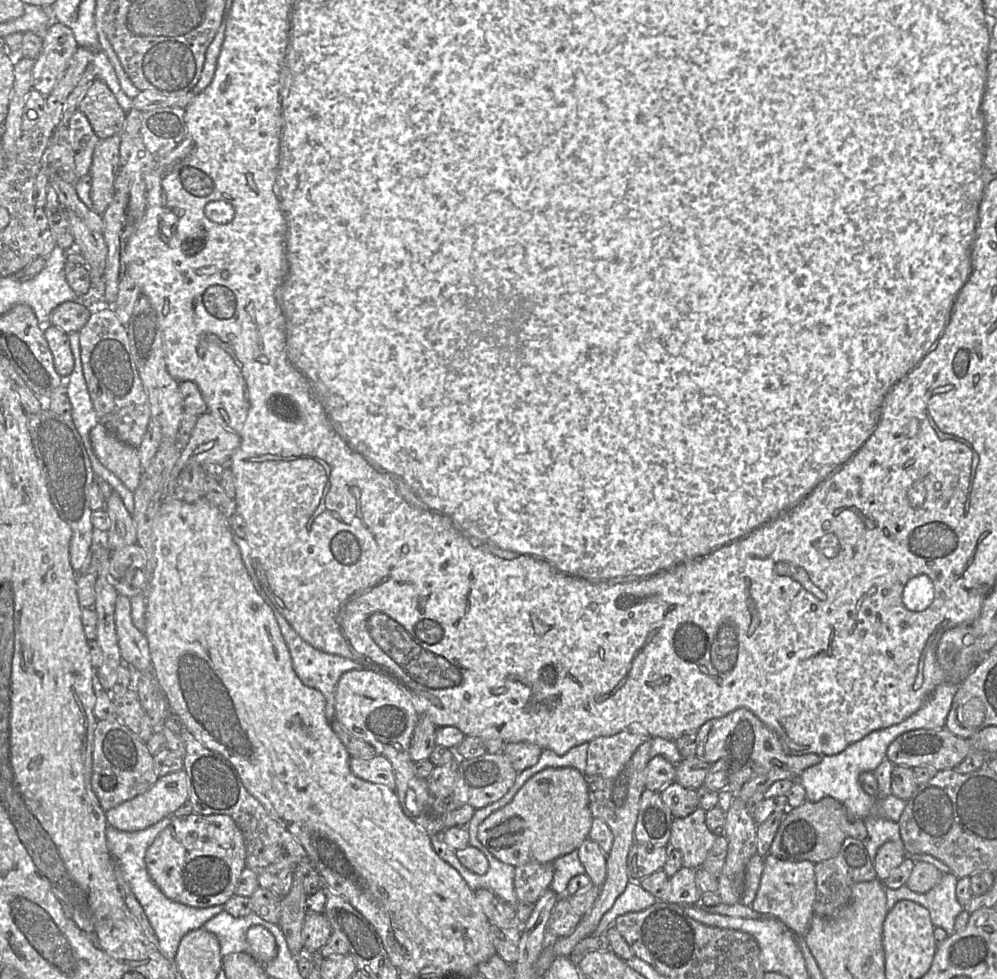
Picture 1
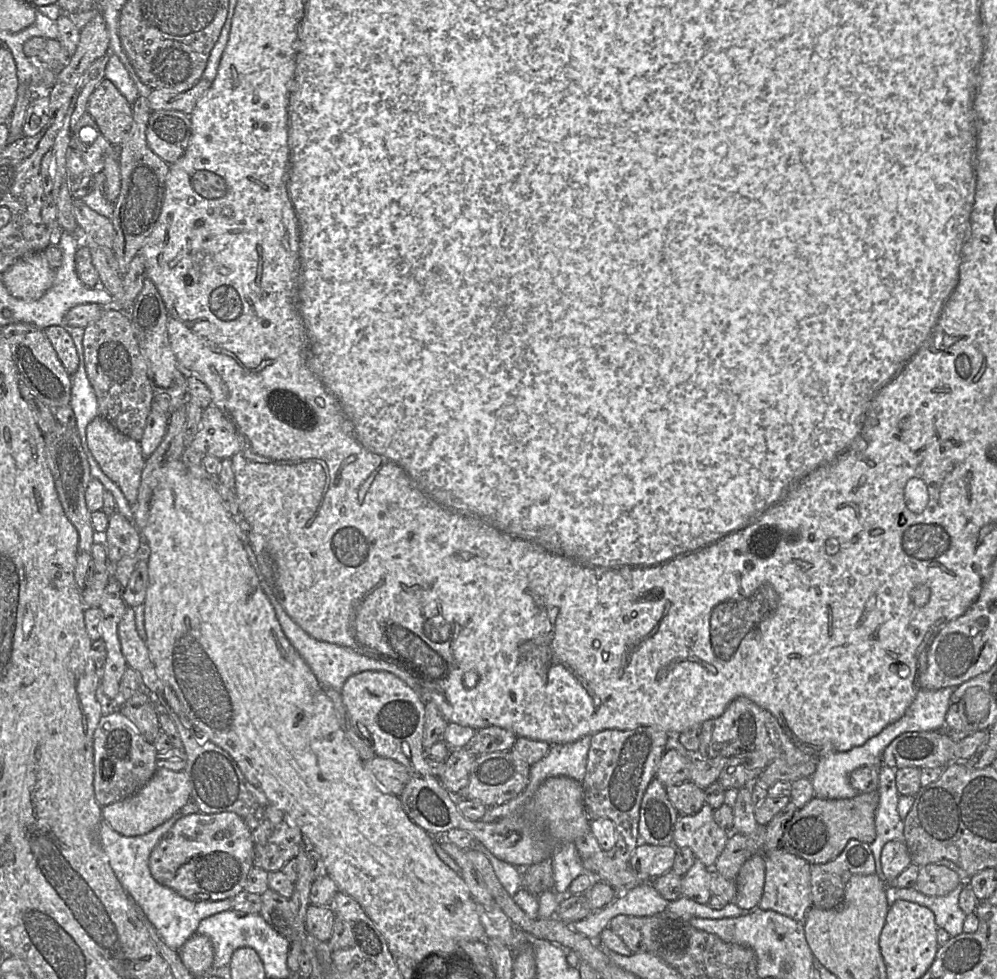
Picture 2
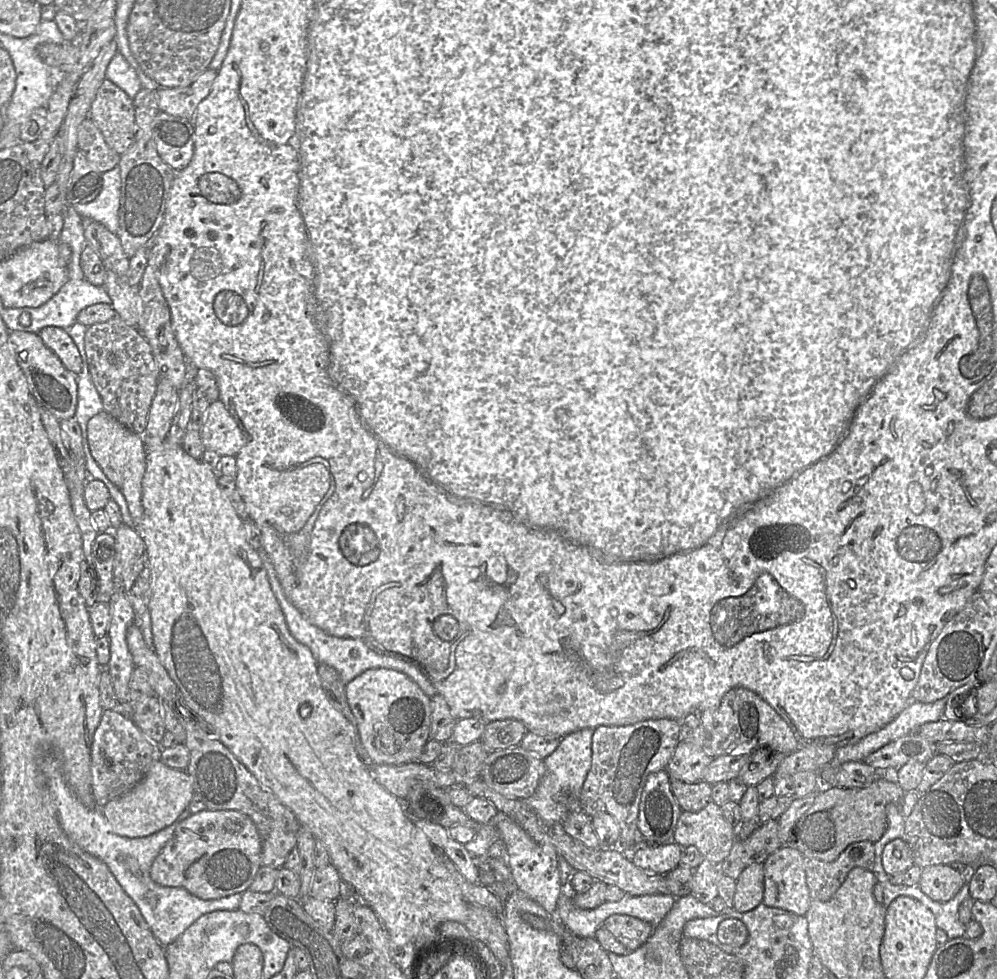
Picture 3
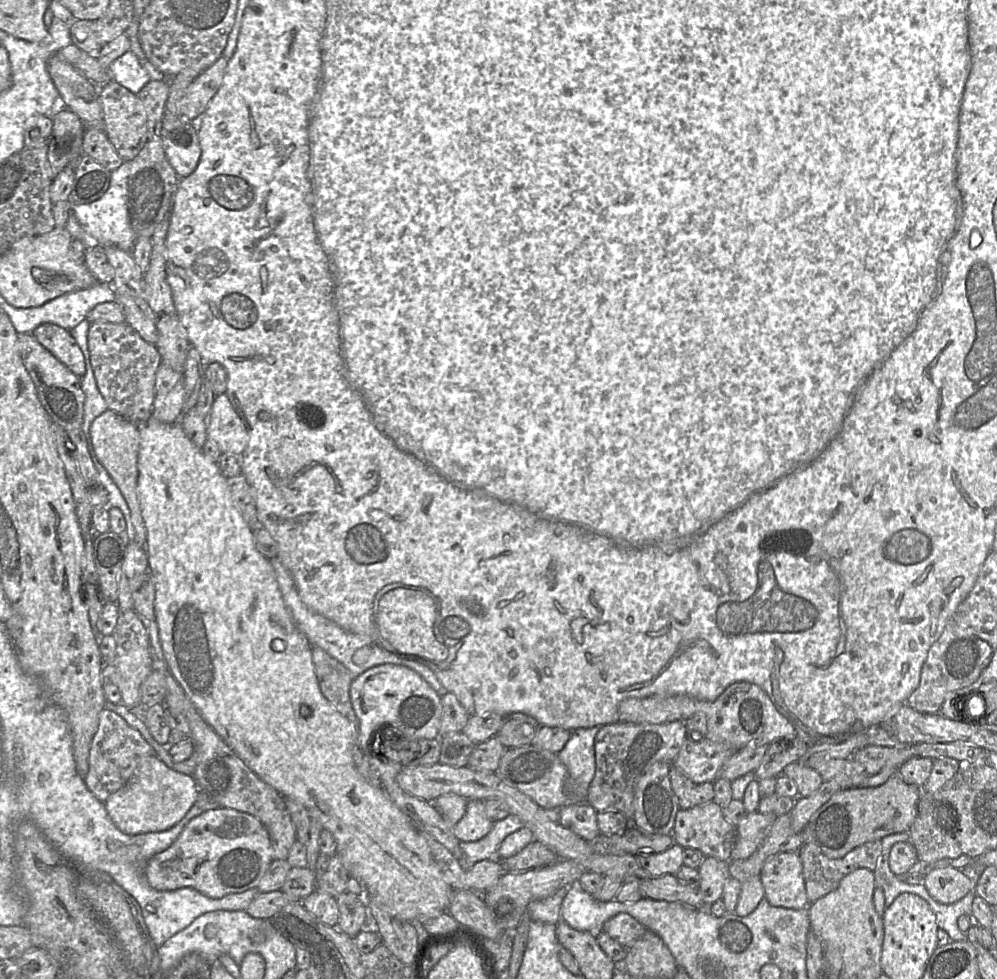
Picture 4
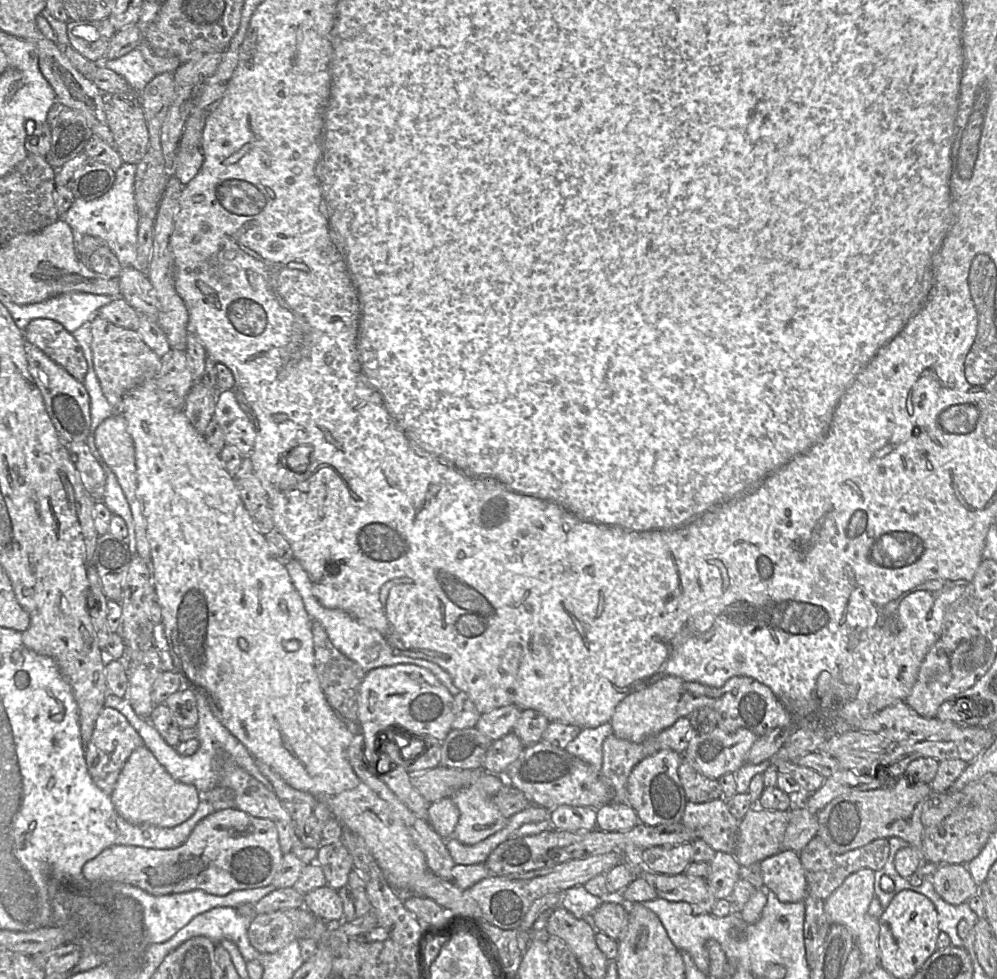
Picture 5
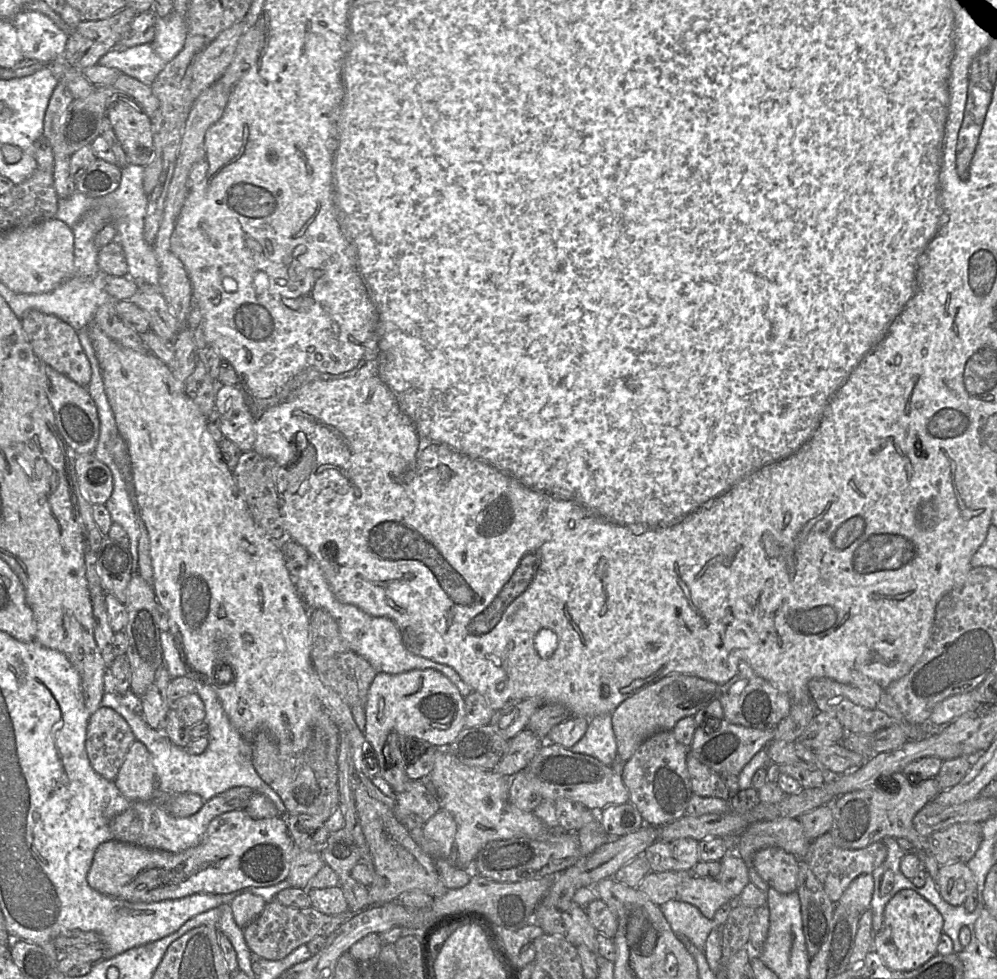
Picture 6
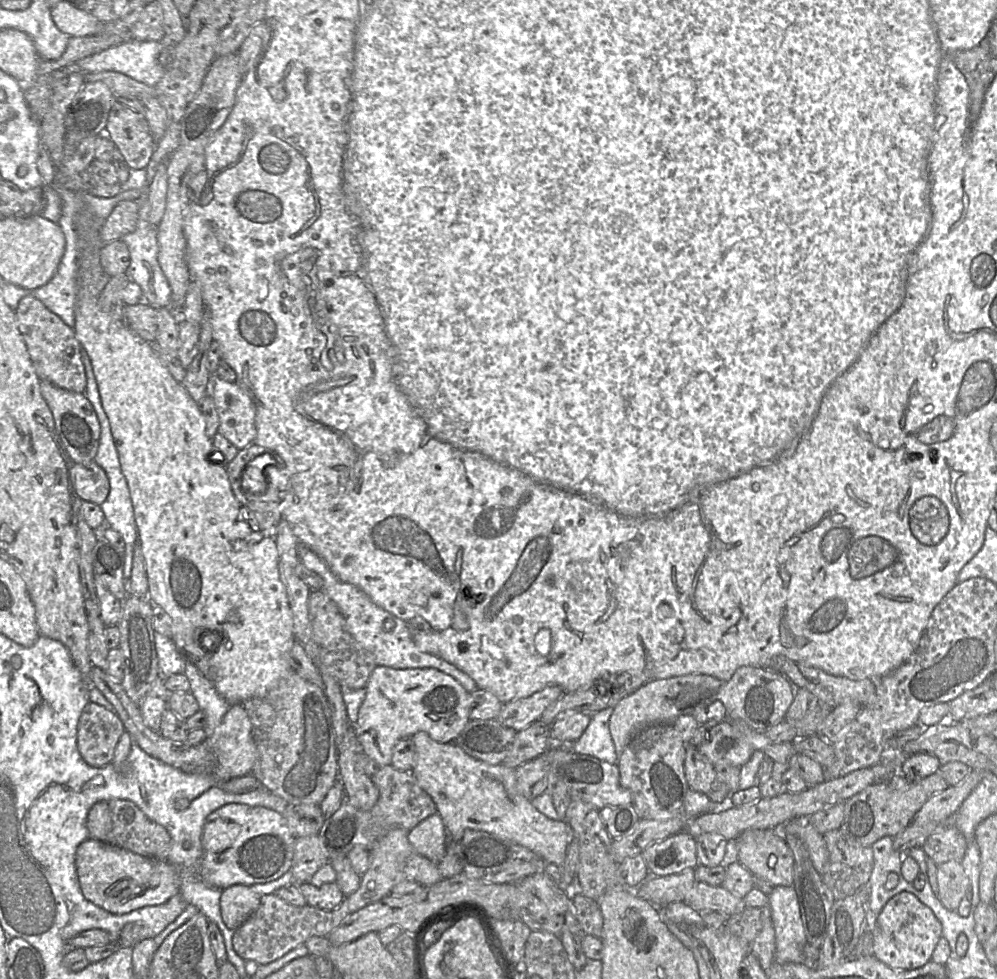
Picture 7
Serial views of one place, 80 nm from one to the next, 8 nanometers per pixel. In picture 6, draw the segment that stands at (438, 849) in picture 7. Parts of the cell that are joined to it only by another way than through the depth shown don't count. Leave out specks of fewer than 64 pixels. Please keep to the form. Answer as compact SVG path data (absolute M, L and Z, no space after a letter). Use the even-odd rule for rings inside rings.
M440 808L423 824L423 834L439 845L439 858L451 859L457 825L453 816Z

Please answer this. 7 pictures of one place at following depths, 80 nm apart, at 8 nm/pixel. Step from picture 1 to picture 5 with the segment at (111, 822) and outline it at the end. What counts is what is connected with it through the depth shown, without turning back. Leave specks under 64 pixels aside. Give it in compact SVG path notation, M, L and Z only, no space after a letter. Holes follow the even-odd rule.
M145 745L132 752L110 797L115 810L126 821L163 828L172 828L185 822L195 813L202 800L195 786L176 781Z

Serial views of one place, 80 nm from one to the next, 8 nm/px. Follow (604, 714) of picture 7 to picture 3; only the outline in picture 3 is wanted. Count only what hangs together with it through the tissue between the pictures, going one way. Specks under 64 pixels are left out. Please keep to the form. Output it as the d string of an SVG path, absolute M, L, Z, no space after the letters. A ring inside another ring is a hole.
M584 728L565 735L560 739L555 751L543 759L546 771L532 796L521 799L535 812L547 831L556 823L561 823L573 807L579 808L579 795L591 767L593 728Z

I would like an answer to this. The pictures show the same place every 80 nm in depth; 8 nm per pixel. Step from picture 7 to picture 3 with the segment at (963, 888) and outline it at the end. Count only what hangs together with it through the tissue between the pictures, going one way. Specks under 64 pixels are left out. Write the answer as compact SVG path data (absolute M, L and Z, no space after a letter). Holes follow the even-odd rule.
M948 864L923 867L918 883L923 893L938 902L951 900L963 884L960 872Z

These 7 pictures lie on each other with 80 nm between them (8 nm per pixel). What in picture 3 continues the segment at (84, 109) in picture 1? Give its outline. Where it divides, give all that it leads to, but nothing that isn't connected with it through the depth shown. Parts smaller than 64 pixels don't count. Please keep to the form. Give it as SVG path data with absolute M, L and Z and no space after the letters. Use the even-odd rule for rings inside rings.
M109 79L97 90L89 116L101 130L108 146L119 155L133 144L137 132L134 99Z

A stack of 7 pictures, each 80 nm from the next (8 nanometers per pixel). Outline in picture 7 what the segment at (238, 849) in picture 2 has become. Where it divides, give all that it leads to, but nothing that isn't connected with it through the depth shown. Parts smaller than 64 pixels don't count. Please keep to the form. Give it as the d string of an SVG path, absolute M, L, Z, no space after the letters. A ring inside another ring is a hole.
M244 804L225 805L206 818L201 840L203 855L197 874L203 882L221 890L233 885L249 886L277 880L291 869L296 839L283 815L274 810ZM87 839L77 847L75 866L85 899L113 914L160 905L180 892L181 871L178 866L99 840Z

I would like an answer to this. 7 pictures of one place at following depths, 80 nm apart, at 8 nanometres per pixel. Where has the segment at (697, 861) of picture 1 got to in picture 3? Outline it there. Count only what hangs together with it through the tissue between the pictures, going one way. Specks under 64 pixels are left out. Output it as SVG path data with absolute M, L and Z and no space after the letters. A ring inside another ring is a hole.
M712 800L697 812L682 810L672 838L681 847L695 846L704 858L716 865L726 859L736 840L736 828L725 819L721 807Z

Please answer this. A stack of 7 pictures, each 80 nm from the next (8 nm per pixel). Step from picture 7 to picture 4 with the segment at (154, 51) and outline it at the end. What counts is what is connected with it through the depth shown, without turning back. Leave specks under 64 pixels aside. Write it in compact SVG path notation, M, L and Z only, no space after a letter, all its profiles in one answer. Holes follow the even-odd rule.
M127 51L113 61L109 66L109 72L112 80L134 94L138 94L151 80L132 51Z

